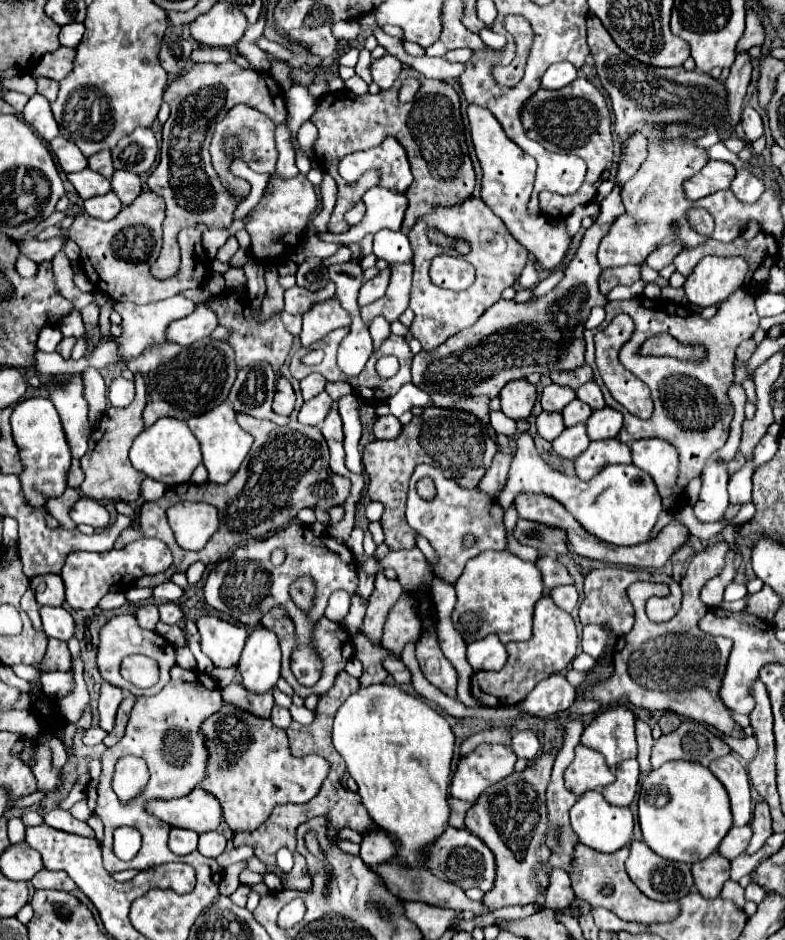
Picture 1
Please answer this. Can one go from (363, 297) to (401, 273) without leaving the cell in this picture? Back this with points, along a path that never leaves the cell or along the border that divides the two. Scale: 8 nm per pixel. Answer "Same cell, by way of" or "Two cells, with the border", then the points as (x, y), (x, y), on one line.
Two cells, with the border (361, 307), (367, 306), (368, 304), (371, 304), (372, 302), (379, 300), (386, 293), (386, 290), (390, 285), (392, 267)

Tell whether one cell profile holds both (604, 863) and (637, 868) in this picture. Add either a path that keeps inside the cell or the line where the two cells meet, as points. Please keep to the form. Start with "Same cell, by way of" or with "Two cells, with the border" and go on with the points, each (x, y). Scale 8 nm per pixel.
Two cells, with the border (628, 846), (629, 856), (625, 863), (625, 869), (630, 880), (639, 888), (639, 891), (642, 891), (643, 895), (655, 901), (677, 901)

